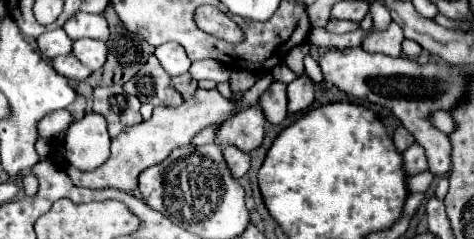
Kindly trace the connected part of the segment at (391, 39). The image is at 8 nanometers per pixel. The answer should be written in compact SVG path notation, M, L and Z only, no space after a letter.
M392 21L384 31L372 31L362 39L362 47L370 53L384 53L390 57L402 55L402 29Z

